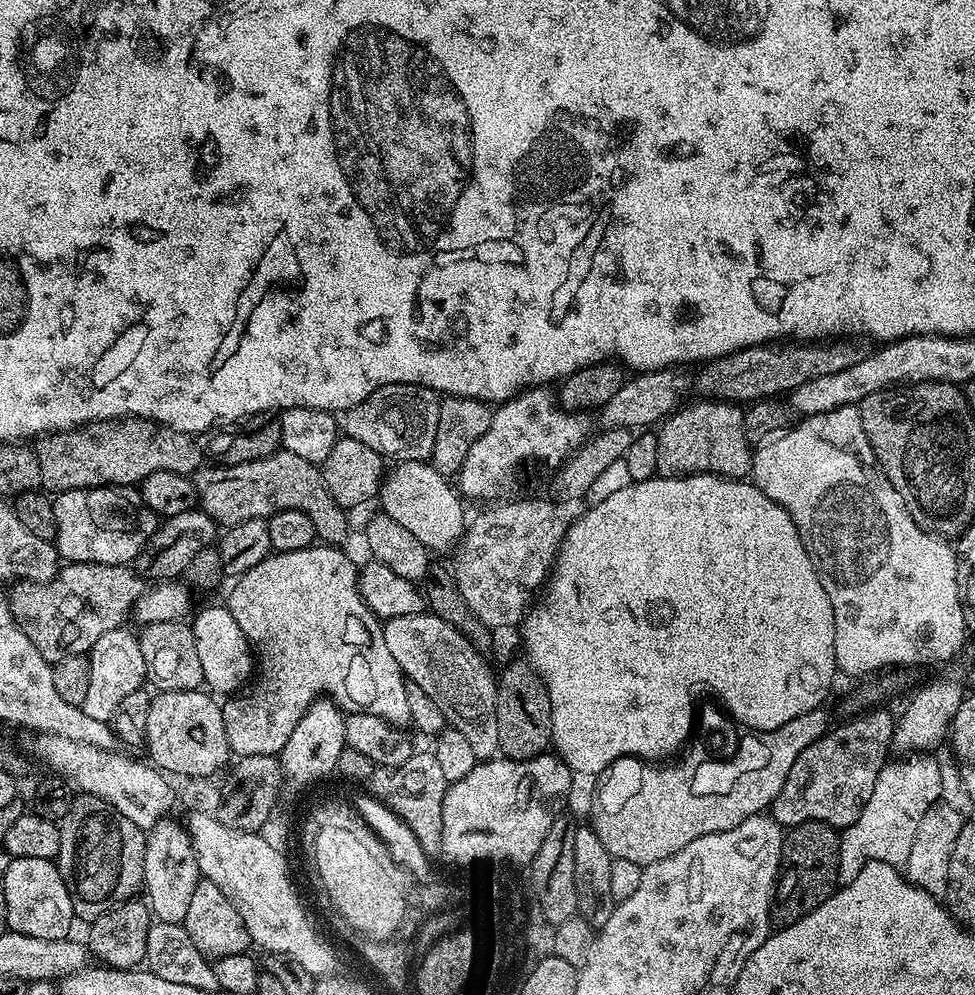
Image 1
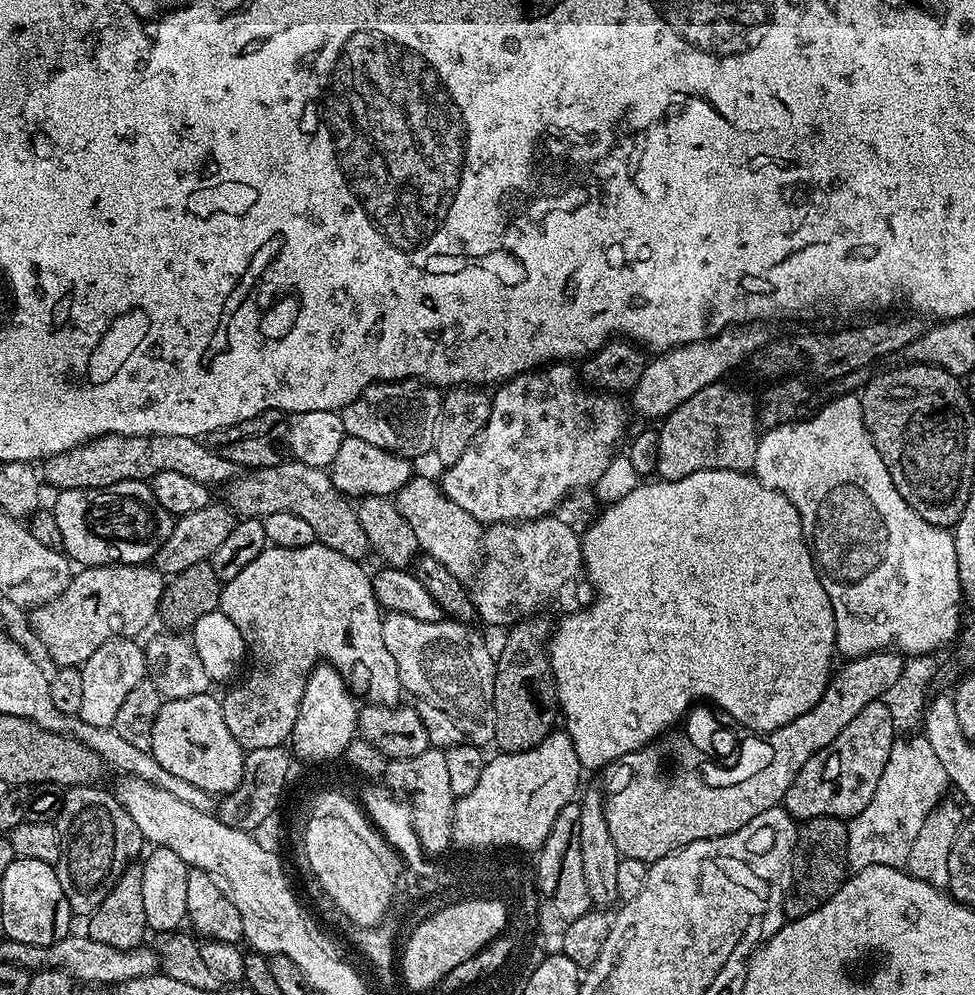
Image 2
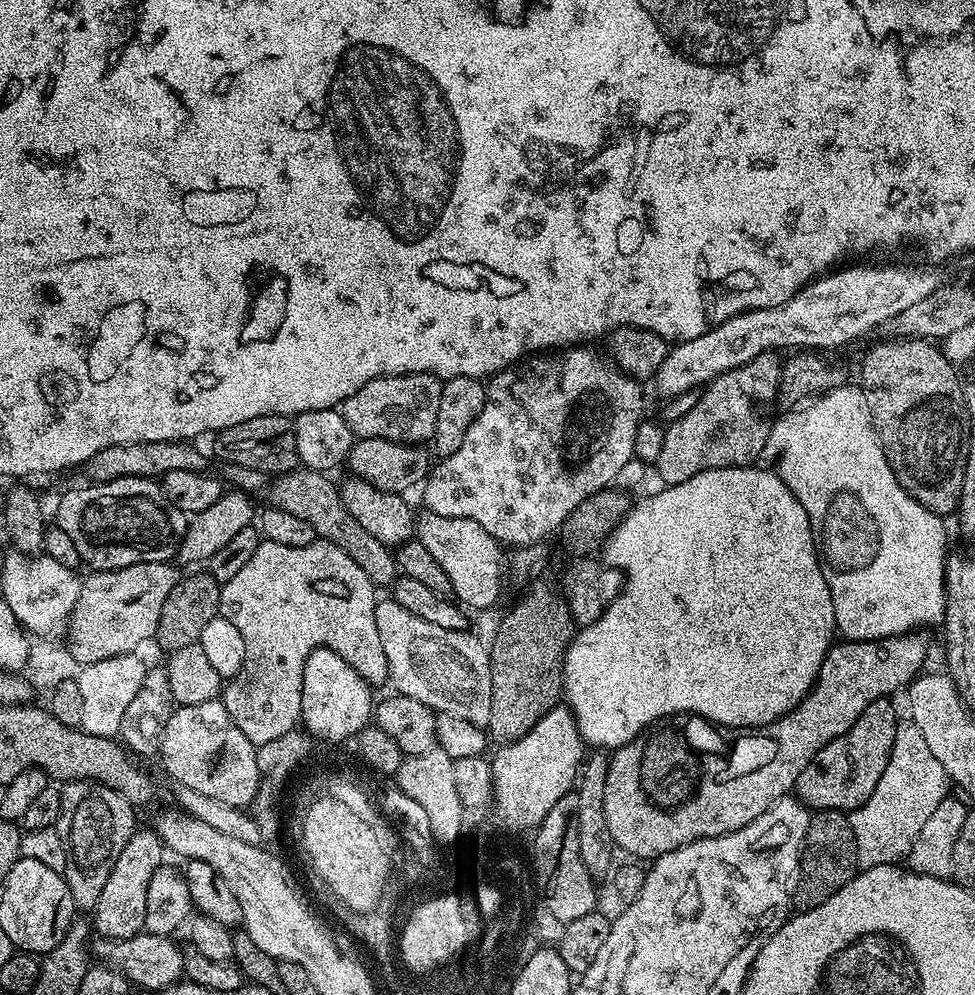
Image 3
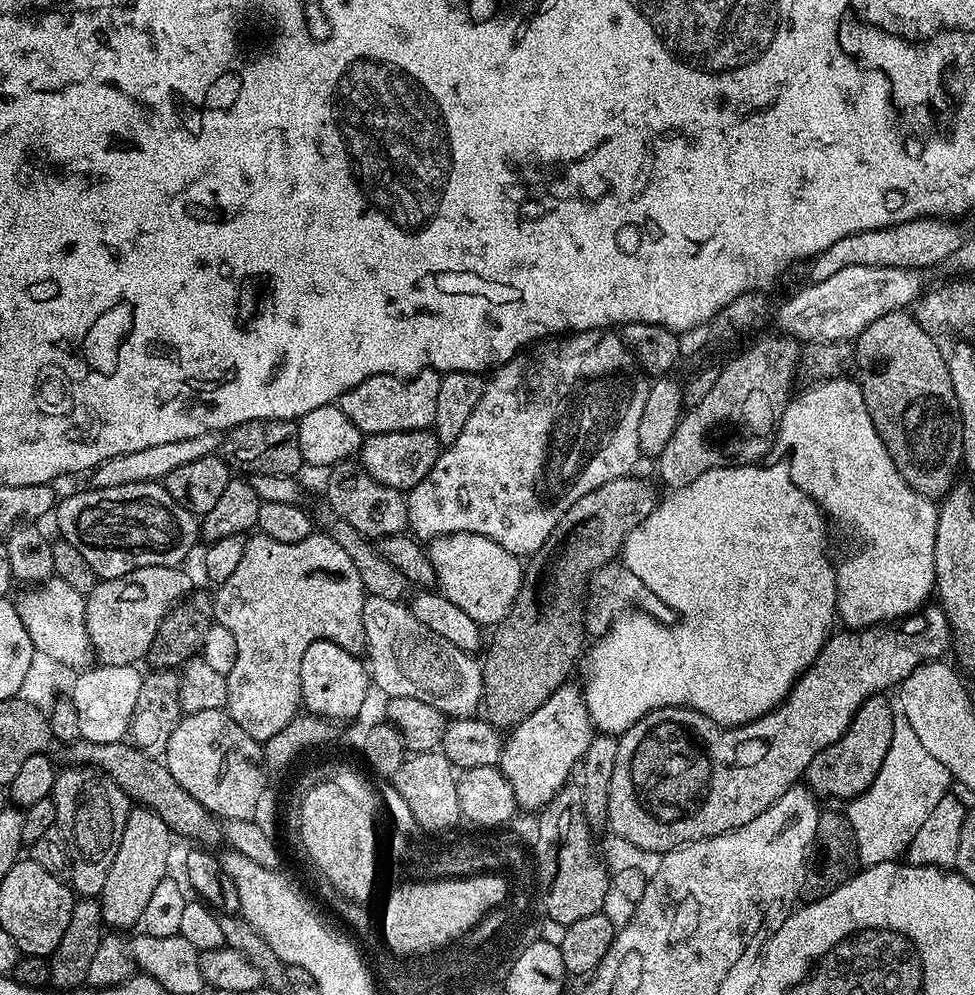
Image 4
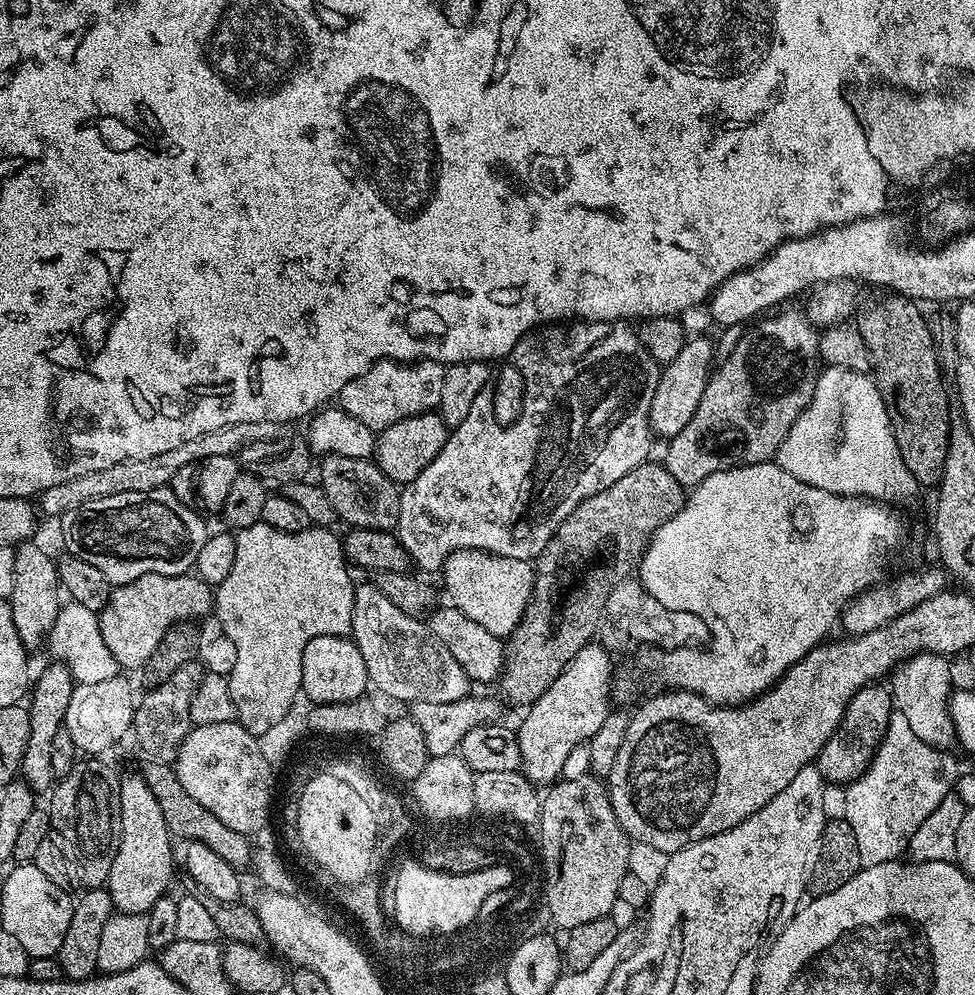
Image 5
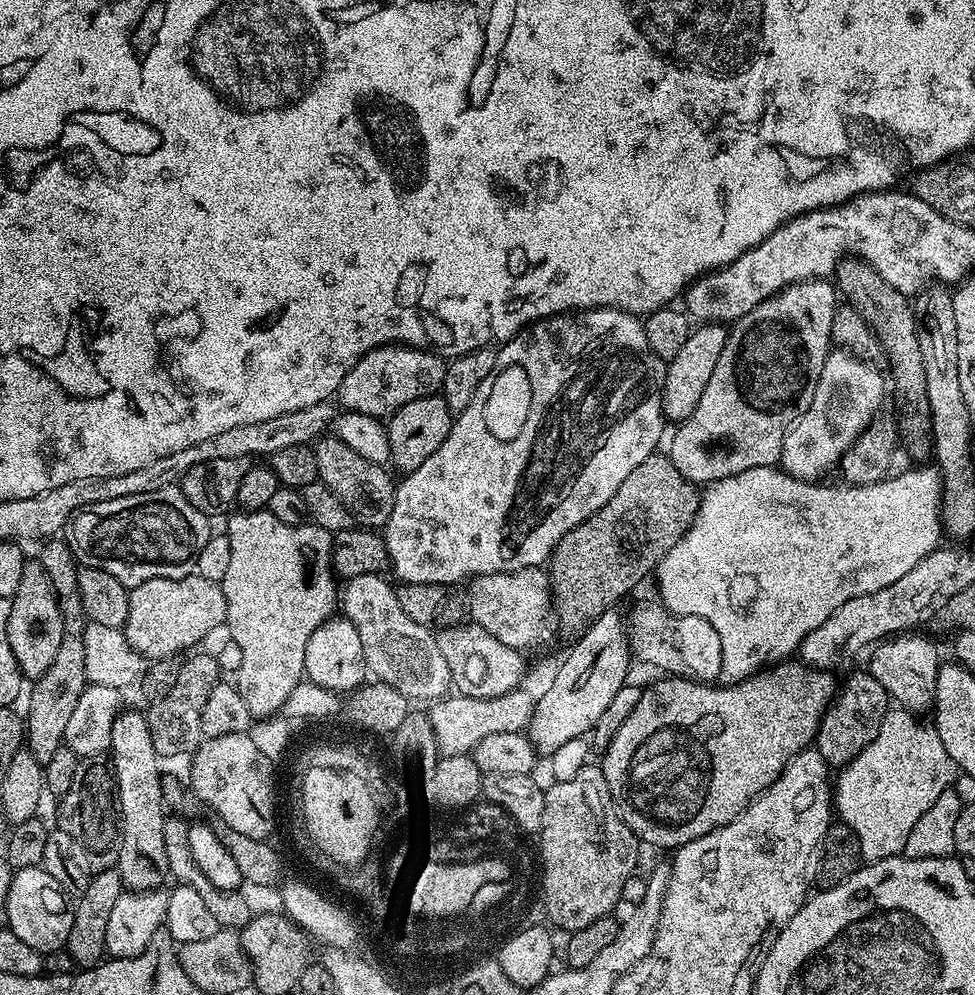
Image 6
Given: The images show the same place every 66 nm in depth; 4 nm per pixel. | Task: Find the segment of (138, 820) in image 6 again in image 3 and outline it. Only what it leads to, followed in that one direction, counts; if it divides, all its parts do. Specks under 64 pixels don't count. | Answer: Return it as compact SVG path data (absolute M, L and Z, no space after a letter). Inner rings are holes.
M136 830L125 844L122 854L114 863L113 870L98 897L98 902L90 912L90 920L95 931L105 940L128 940L144 931L146 922L146 890L150 878L162 867L160 860L166 856L166 849L155 831Z

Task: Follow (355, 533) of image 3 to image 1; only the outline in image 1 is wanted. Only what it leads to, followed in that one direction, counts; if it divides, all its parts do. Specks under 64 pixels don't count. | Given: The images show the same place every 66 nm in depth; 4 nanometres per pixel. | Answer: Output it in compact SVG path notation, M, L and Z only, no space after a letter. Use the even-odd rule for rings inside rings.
M283 450L256 460L240 460L234 466L207 468L202 466L193 473L192 481L201 511L217 525L229 528L239 522L267 519L282 510L302 510L314 522L317 537L329 546L340 546L348 536L349 513L341 508L324 485L321 469L298 458L298 454Z

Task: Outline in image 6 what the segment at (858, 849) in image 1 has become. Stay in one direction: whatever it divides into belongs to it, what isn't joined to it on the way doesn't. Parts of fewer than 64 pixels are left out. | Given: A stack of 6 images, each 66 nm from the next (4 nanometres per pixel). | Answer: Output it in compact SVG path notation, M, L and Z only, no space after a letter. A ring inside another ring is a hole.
M901 706L889 707L878 738L839 772L840 777L834 780L834 804L839 819L854 830L864 862L901 855L918 818L930 810L938 794L955 785L958 775L956 763L946 754L935 727L927 728L920 718Z

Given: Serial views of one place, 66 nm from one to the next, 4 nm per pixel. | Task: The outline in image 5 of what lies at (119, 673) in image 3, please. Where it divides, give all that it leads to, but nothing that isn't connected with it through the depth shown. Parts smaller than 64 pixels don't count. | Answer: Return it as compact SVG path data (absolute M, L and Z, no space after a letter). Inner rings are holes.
M123 675L106 678L104 682L77 684L70 694L70 706L66 706L63 727L74 738L74 746L80 754L104 754L124 735L129 735L132 718L136 715L137 697L132 697L132 688L123 680Z

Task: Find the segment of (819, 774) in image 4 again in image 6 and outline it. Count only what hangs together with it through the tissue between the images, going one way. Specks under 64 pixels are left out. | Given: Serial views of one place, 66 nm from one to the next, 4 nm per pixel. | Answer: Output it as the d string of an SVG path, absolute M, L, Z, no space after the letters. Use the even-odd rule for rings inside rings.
M868 670L852 672L842 680L842 687L824 711L823 722L814 741L814 747L822 754L825 764L843 766L849 764L858 754L862 754L862 750L866 750L866 746L870 746L870 742L878 738L882 718L887 714L889 707L889 692Z

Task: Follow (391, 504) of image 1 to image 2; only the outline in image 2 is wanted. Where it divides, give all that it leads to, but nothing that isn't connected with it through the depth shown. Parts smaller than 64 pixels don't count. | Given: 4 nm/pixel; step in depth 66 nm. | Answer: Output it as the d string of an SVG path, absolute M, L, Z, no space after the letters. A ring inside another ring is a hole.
M413 475L402 485L394 499L402 518L410 522L410 530L414 530L414 538L418 538L423 555L438 558L438 562L442 562L442 566L446 566L454 578L465 582L471 581L479 573L485 529L479 520L466 514L462 506L454 506L435 479Z

